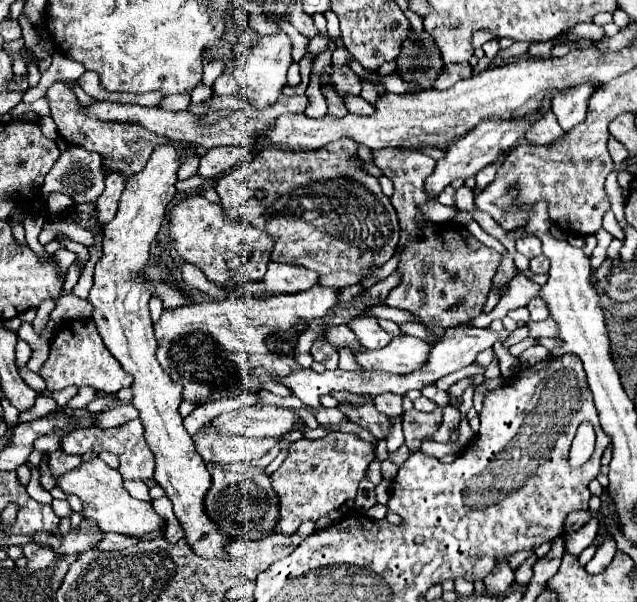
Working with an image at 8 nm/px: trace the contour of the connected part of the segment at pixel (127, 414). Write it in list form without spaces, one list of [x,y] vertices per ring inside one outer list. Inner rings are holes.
[[[122,403],[122,405],[114,405],[102,413],[98,413],[98,427],[116,427],[122,425],[130,419],[138,417],[138,409],[134,409],[132,403]]]

